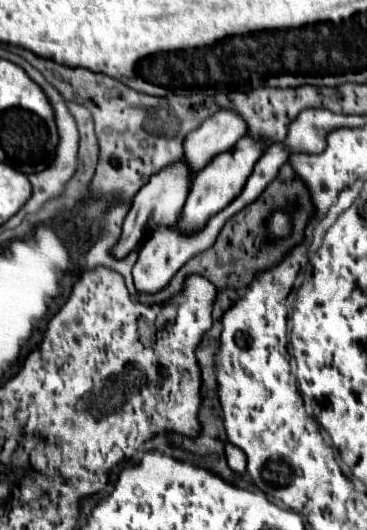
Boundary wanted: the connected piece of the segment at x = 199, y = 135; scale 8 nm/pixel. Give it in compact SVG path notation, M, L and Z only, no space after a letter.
M220 109L208 117L196 131L188 133L184 139L184 157L188 171L196 175L204 169L216 155L232 149L238 139L246 135L246 123L236 111Z

